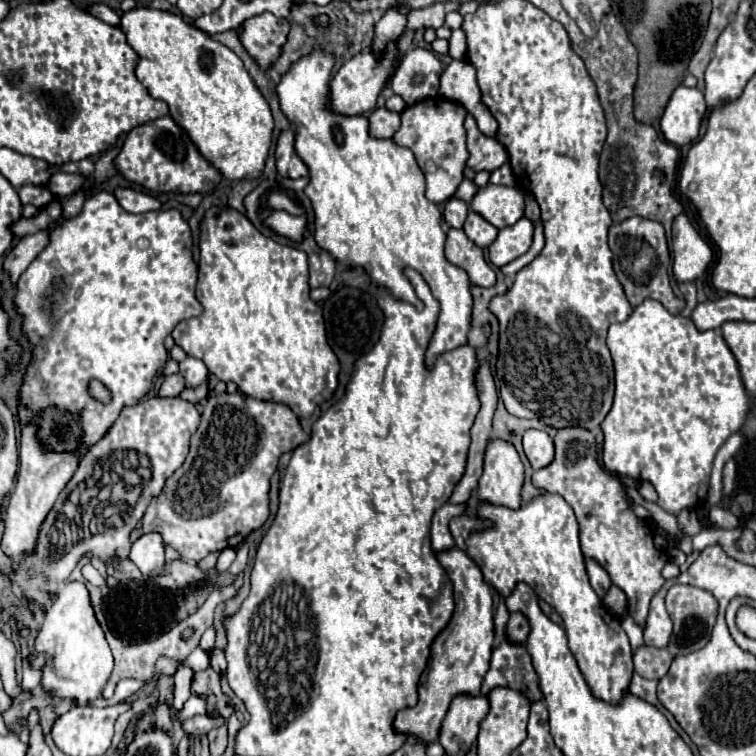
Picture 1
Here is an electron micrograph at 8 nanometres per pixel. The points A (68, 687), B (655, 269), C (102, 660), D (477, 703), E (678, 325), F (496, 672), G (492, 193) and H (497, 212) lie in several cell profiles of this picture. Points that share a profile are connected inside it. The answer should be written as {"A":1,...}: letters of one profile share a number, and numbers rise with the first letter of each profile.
{"A":1,"B":2,"C":1,"D":3,"E":4,"F":5,"G":6,"H":6}

